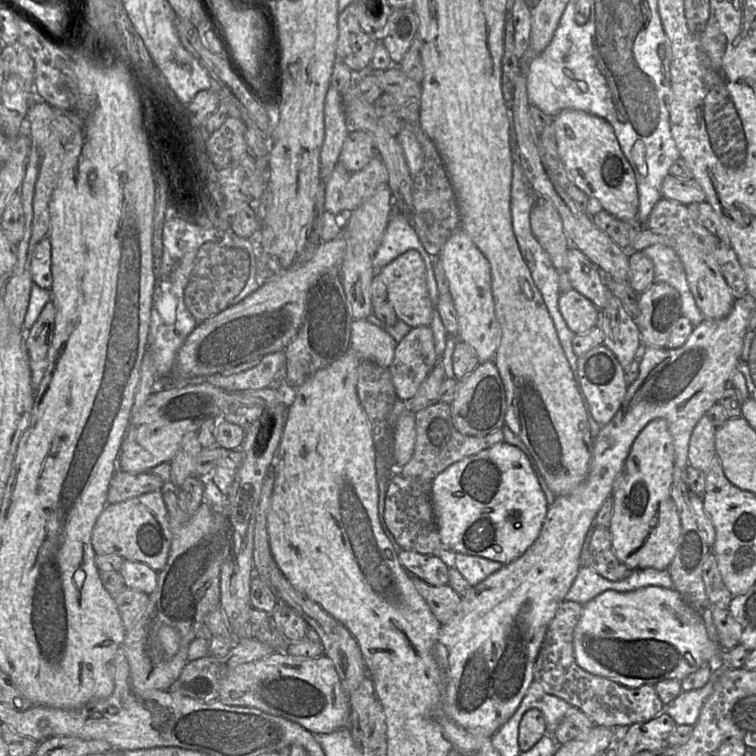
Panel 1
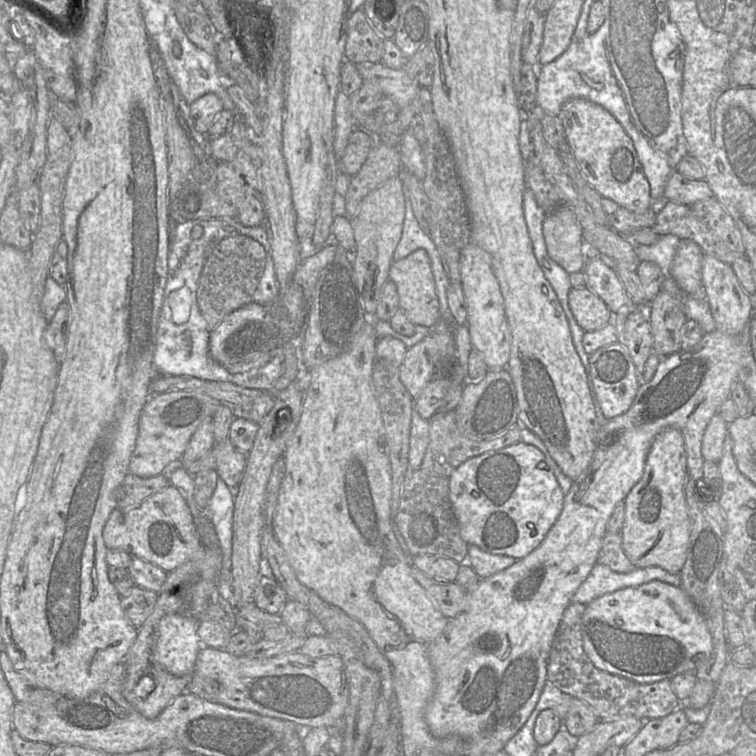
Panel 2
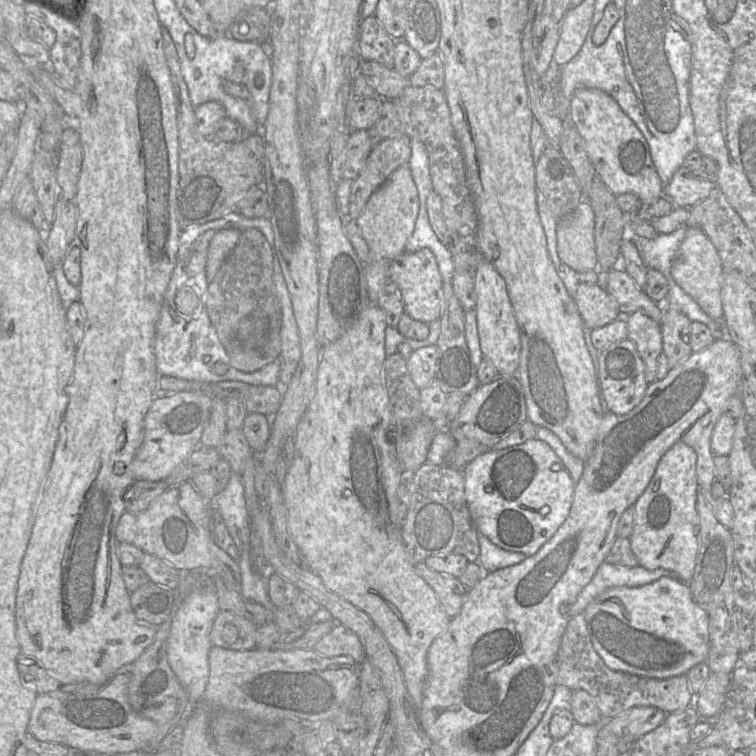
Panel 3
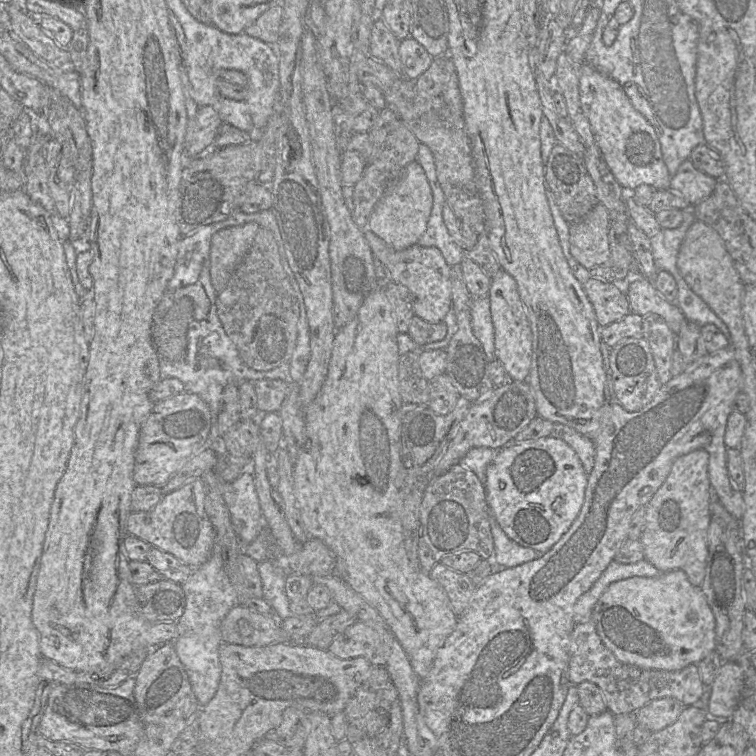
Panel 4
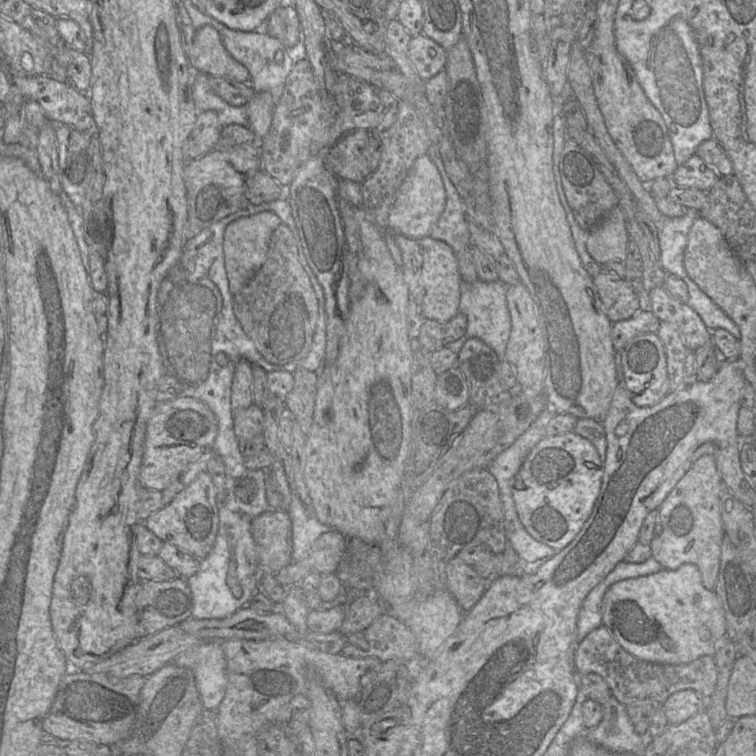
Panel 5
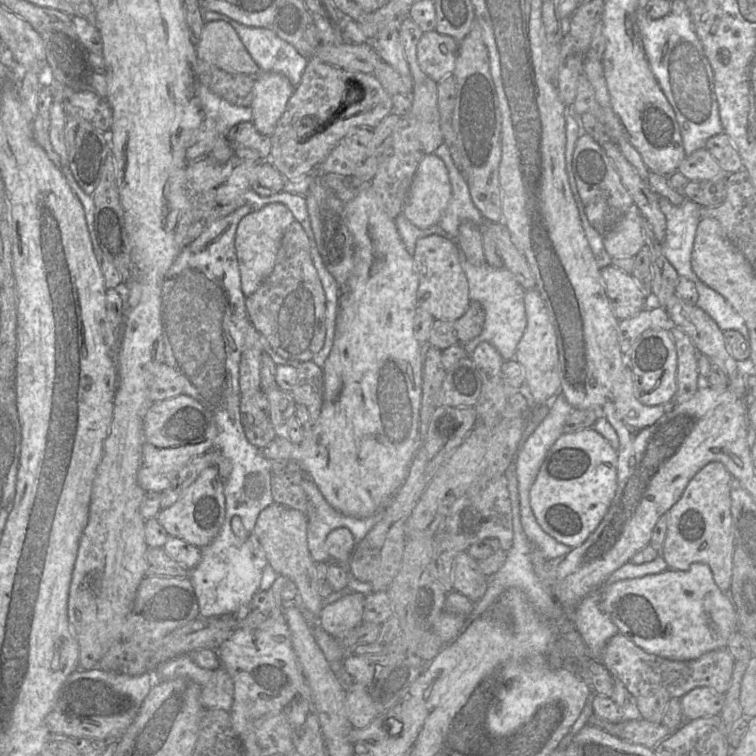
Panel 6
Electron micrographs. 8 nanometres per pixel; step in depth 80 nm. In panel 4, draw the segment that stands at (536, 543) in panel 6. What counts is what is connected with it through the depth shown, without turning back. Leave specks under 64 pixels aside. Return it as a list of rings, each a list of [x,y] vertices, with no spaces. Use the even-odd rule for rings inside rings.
[[[492,519],[491,531],[494,540],[494,551],[491,560],[495,566],[515,567],[533,561],[544,554],[512,541]]]

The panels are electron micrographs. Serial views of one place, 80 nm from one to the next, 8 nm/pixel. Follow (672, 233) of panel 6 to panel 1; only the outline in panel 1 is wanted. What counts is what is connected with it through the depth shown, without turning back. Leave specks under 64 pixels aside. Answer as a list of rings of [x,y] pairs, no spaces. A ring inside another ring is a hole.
[[[655,244],[641,250],[653,263],[655,280],[685,292],[688,287],[684,267],[675,251],[666,245]]]

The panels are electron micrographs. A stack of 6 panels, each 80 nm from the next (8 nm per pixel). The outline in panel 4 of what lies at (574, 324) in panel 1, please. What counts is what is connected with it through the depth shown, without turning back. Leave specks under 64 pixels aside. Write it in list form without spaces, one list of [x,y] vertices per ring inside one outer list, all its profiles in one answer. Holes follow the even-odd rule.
[[[591,278],[583,283],[583,287],[602,328],[632,313],[627,295],[620,285]]]

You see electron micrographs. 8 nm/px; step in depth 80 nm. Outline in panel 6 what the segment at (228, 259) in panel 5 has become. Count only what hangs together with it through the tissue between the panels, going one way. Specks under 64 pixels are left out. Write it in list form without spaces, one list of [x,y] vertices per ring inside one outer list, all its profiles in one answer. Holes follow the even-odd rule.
[[[270,204],[243,218],[235,234],[235,250],[241,274],[241,287],[245,296],[252,295],[272,273],[283,236],[295,221],[292,212],[283,204]]]

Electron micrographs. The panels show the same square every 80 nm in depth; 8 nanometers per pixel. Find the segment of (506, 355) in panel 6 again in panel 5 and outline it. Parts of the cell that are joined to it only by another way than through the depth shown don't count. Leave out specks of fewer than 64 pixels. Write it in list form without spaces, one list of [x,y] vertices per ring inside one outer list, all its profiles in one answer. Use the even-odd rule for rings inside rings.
[[[500,279],[493,282],[476,280],[474,282],[463,281],[461,283],[460,313],[468,320],[467,332],[464,337],[453,342],[450,349],[458,353],[465,341],[469,338],[480,338],[489,345],[498,355],[504,359],[507,343],[511,333],[511,317],[507,306],[508,286]]]

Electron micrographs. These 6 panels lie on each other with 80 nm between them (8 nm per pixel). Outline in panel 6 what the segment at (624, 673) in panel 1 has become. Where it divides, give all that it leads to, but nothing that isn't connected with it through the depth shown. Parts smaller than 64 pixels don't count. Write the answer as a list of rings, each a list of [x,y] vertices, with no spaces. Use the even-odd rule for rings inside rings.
[[[698,562],[684,571],[667,569],[657,574],[614,582],[603,589],[600,608],[616,625],[619,634],[647,653],[676,661],[695,660],[709,651],[725,647],[736,630],[733,603],[715,583],[710,567]]]

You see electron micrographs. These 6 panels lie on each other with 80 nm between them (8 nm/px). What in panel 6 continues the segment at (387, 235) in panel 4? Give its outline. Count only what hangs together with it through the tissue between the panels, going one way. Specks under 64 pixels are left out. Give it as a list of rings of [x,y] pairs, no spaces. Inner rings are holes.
[[[431,154],[420,162],[401,215],[419,229],[436,225],[451,198],[451,182],[446,164]]]

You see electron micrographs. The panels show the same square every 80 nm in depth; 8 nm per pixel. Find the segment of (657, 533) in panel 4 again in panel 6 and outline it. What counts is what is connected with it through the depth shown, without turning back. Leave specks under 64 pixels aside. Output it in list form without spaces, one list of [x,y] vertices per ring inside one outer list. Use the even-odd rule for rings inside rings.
[[[710,462],[690,480],[681,498],[667,512],[667,533],[660,549],[669,569],[687,570],[693,563],[707,564],[717,586],[728,592],[733,571],[734,531],[731,485],[734,478],[719,462]]]

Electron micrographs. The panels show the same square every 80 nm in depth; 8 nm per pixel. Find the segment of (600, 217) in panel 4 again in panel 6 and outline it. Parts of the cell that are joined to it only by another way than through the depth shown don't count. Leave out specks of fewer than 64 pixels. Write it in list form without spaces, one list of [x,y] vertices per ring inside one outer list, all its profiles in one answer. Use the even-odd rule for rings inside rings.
[[[633,205],[619,224],[603,236],[603,245],[612,258],[634,257],[646,246],[646,223]]]

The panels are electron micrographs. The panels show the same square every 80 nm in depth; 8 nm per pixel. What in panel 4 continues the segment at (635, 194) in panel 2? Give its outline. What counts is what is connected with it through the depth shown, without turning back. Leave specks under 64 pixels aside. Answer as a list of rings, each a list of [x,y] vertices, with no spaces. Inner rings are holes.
[[[599,73],[584,74],[579,82],[580,101],[588,118],[600,154],[615,179],[625,190],[646,184],[668,189],[671,175],[663,160],[655,128],[632,105],[623,87]]]

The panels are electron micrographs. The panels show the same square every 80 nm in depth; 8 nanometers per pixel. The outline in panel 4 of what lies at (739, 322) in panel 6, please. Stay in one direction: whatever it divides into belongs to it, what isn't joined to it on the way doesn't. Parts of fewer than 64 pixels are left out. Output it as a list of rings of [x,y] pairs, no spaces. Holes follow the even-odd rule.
[[[680,276],[675,279],[677,284],[677,298],[675,304],[680,308],[688,321],[698,326],[707,324],[718,327],[728,338],[729,329],[714,311],[695,294],[685,280]]]

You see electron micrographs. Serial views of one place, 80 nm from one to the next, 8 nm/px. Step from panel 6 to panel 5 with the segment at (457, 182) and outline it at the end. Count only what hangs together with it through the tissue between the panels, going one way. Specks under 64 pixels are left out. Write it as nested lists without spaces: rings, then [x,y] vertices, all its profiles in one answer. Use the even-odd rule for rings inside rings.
[[[431,145],[426,154],[438,168],[446,191],[446,206],[429,235],[448,244],[455,253],[469,245],[469,221],[466,215],[465,204],[457,189],[448,178],[439,149]]]

